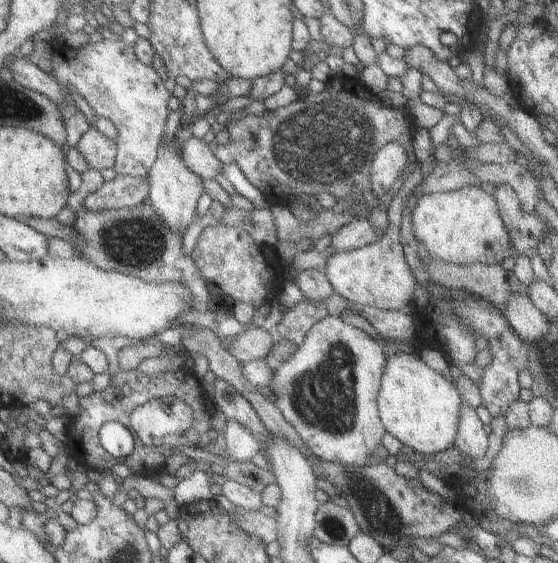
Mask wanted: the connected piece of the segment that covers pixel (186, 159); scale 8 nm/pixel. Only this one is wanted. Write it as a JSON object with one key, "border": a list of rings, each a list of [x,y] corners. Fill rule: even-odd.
{"border":[[[191,136],[178,147],[178,154],[182,164],[186,164],[186,168],[199,178],[214,179],[221,174],[222,164],[212,156],[202,140]]]}

